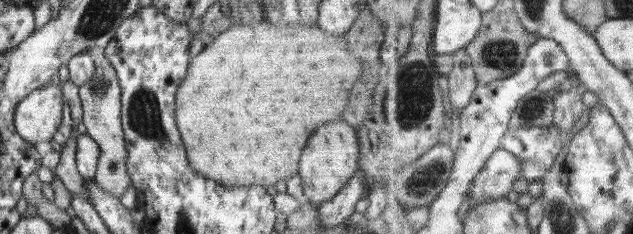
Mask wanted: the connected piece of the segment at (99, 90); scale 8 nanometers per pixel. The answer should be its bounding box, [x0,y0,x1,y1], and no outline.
[79,50,131,198]

